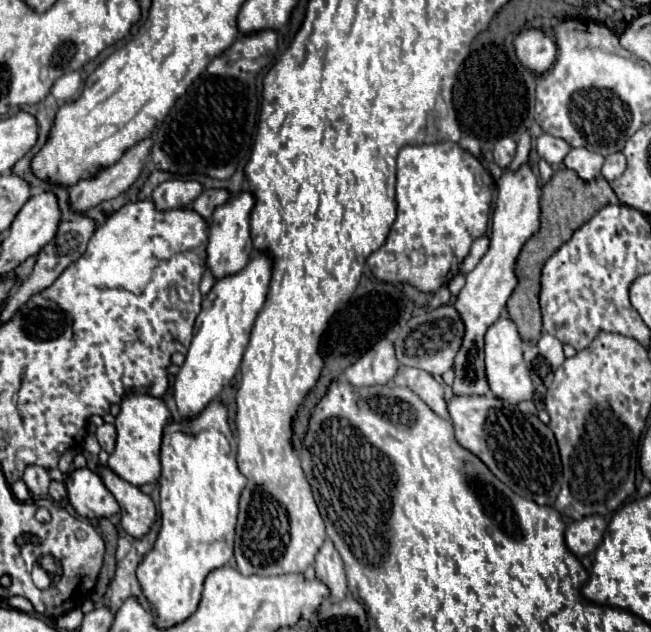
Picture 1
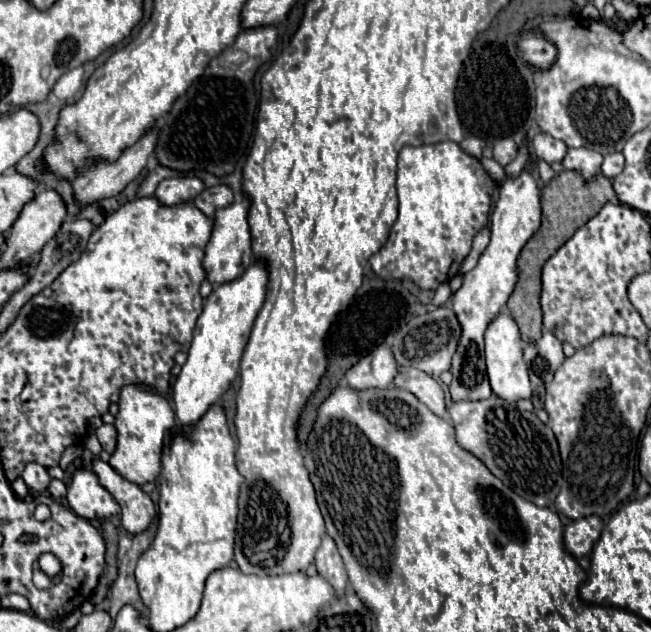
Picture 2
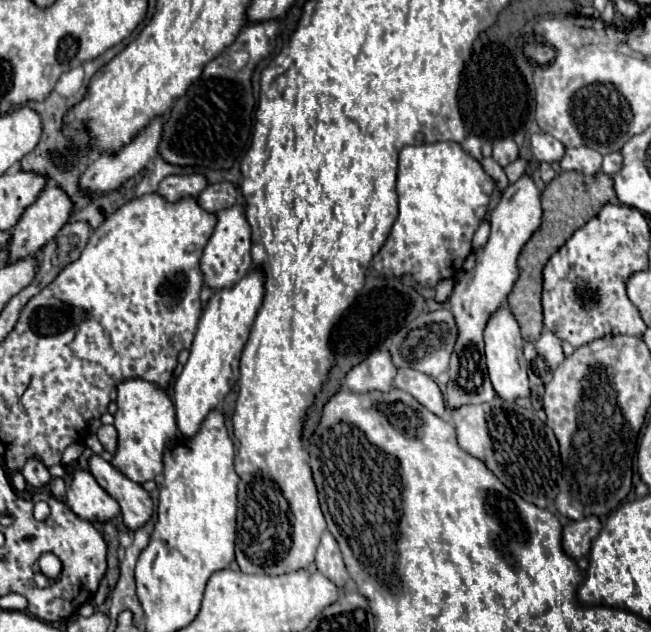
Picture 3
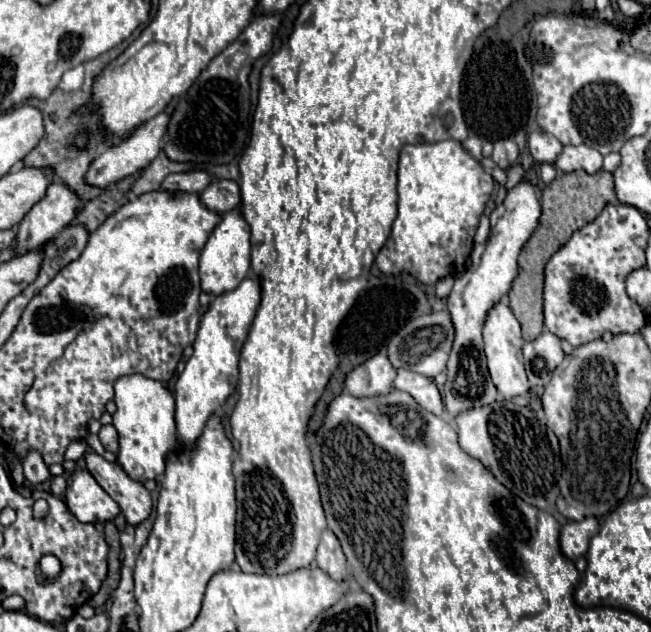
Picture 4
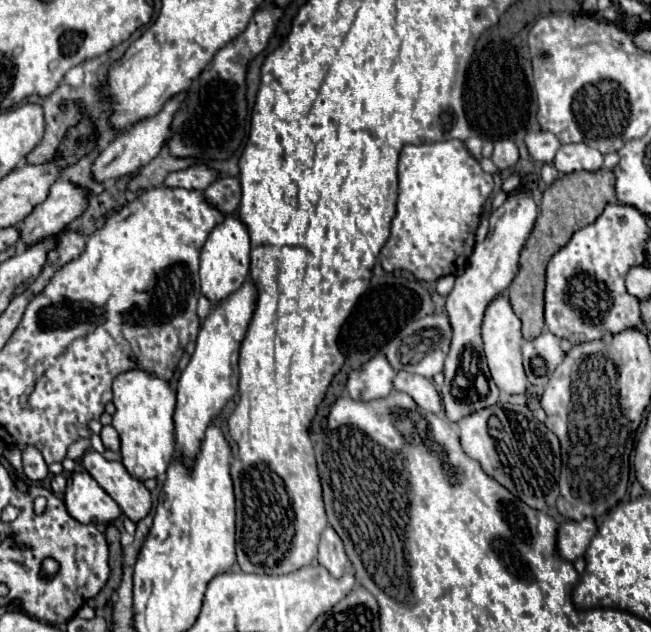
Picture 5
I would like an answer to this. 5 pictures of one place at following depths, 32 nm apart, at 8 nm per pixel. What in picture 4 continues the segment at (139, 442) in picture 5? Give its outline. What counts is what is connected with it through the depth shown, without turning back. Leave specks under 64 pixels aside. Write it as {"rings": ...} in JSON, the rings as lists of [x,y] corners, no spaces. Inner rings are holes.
{"rings":[[[144,374],[120,376],[114,382],[114,428],[120,434],[118,464],[126,474],[138,482],[152,480],[166,470],[170,452],[176,450],[176,424],[174,424],[174,396],[160,380],[150,380]]]}

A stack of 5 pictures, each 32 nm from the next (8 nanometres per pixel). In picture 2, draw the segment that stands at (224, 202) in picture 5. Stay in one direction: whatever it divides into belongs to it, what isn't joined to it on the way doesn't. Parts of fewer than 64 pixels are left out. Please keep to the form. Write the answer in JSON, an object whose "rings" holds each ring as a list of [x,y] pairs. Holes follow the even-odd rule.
{"rings":[[[218,184],[218,186],[210,186],[206,188],[200,196],[194,198],[194,204],[206,214],[206,216],[214,216],[214,212],[222,206],[230,206],[234,202],[234,190],[226,184]]]}

